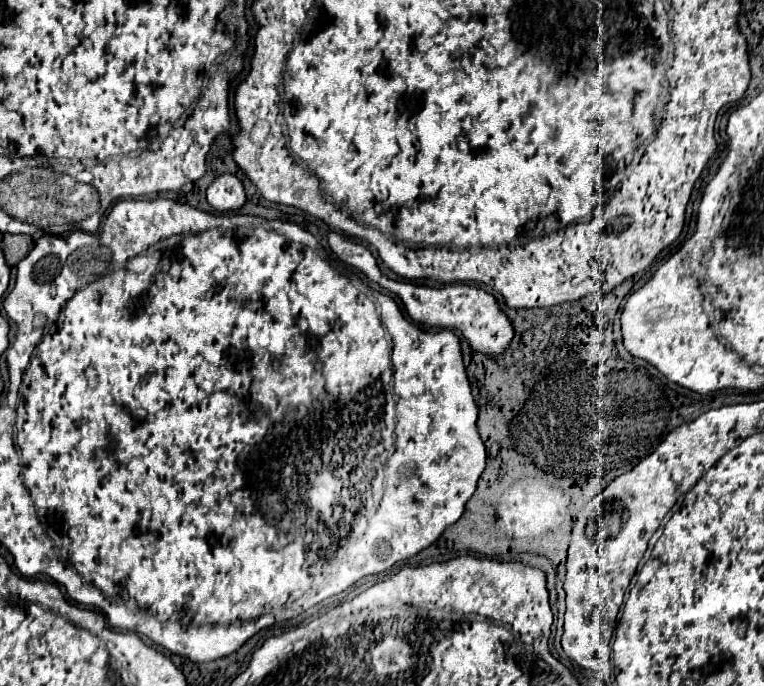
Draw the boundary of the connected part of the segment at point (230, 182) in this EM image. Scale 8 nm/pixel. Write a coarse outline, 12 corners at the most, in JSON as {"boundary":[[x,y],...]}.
{"boundary":[[219,175],[207,187],[207,201],[217,211],[245,203],[243,183]]}

